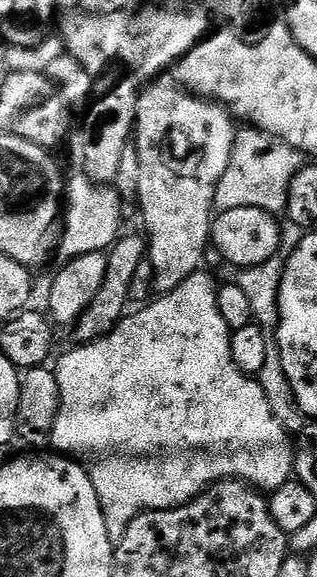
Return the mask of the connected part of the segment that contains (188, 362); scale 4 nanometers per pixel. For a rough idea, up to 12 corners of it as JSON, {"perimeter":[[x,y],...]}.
{"perimeter":[[207,270],[77,343],[50,444],[113,542],[293,479]]}

